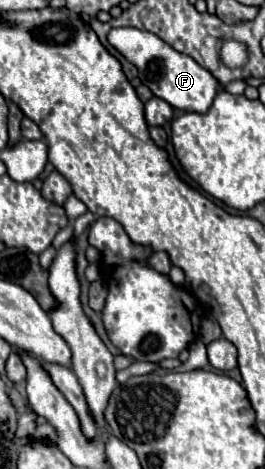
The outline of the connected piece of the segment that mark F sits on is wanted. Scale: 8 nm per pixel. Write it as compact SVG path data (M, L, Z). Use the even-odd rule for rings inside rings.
M134 27L112 29L108 33L110 45L120 51L136 69L138 79L146 85L158 99L164 99L174 109L188 111L188 113L206 113L218 93L218 81L212 77L210 71L200 67L192 57L178 53L160 37L150 31L140 31Z

